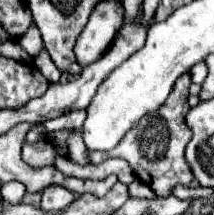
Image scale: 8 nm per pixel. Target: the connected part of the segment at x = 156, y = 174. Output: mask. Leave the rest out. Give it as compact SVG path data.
M190 74L180 76L176 80L176 86L170 92L168 100L158 108L156 114L142 118L132 130L128 130L124 134L124 140L114 150L110 150L110 152L98 152L98 150L88 152L90 162L100 164L102 160L106 160L110 156L124 158L132 166L136 176L144 184L148 184L156 192L156 196L160 196L160 198L166 198L176 184L196 188L198 180L194 178L188 162L184 160L184 148L186 148L186 144L188 144L188 140L192 136L190 128L184 122L186 112L190 110L190 106L188 106L188 86L190 86L190 82L192 82Z

